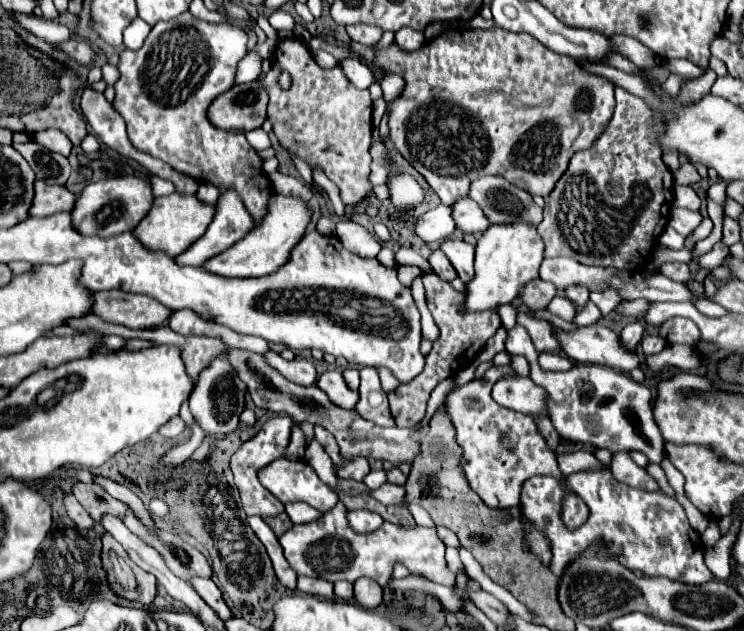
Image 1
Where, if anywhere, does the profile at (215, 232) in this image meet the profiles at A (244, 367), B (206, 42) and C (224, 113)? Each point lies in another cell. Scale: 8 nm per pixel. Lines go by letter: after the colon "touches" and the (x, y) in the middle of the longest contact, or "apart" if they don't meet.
A: apart
B: touches (242, 201)
C: apart

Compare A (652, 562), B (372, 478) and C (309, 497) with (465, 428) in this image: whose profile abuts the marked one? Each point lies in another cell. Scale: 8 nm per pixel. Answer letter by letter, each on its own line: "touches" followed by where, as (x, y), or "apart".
A: touches (530, 478)
B: apart
C: apart

